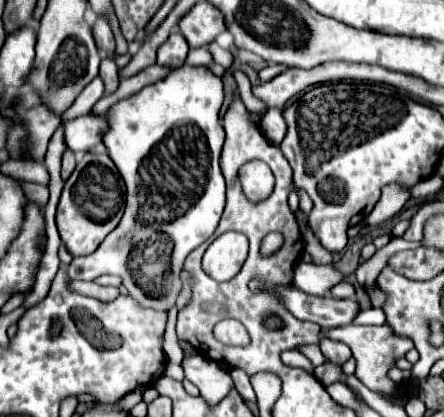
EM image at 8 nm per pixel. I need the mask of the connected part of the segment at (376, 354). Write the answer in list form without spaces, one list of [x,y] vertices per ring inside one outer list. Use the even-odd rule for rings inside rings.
[[[335,327],[335,329],[329,329],[325,331],[325,335],[329,339],[337,339],[337,341],[343,341],[351,347],[353,351],[353,357],[357,359],[357,371],[355,371],[355,377],[365,383],[365,387],[369,387],[371,391],[379,391],[379,393],[385,393],[389,397],[409,397],[411,393],[411,387],[407,383],[393,383],[389,377],[387,377],[387,371],[395,365],[395,359],[397,357],[403,357],[409,349],[413,349],[413,343],[411,339],[403,339],[399,335],[391,335],[391,327]]]

